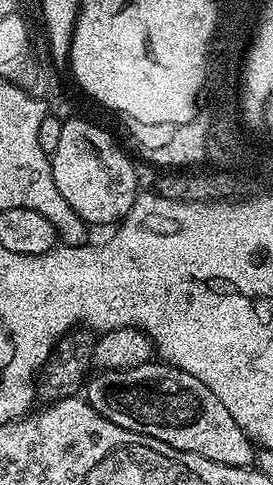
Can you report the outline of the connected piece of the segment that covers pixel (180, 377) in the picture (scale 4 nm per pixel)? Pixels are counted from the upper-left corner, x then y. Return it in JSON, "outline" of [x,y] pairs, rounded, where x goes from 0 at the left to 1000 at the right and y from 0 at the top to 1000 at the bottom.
{"outline":[[[604,746],[524,748],[495,759],[421,759],[374,763],[333,773],[308,792],[308,823],[366,852],[396,870],[425,870],[425,878],[454,878],[454,887],[484,887],[498,895],[542,895],[557,903],[586,903],[608,924],[674,928],[689,936],[718,936],[733,944],[762,944],[762,953],[806,953],[821,961],[908,965],[934,955],[938,918],[879,878],[864,878],[864,862],[835,854],[821,829],[733,788],[733,779],[703,779],[656,759],[634,759]]]}

